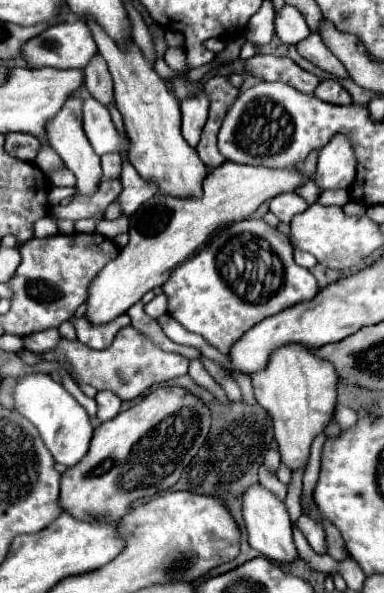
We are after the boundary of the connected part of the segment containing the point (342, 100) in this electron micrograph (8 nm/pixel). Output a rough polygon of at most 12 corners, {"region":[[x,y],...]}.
{"region":[[324,80],[314,94],[330,104],[346,106],[350,94],[336,82]]}

